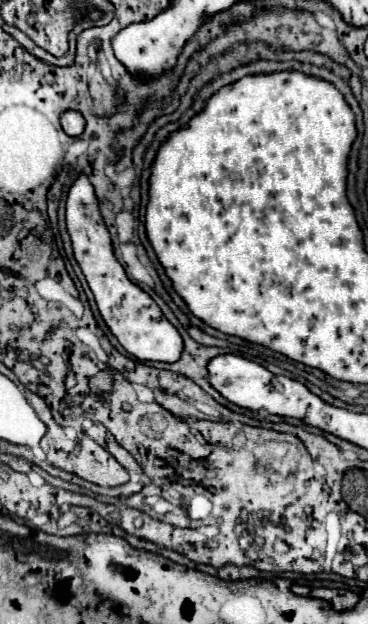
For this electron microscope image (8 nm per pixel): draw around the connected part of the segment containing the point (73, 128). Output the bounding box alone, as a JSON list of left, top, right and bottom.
[60,110,84,136]

